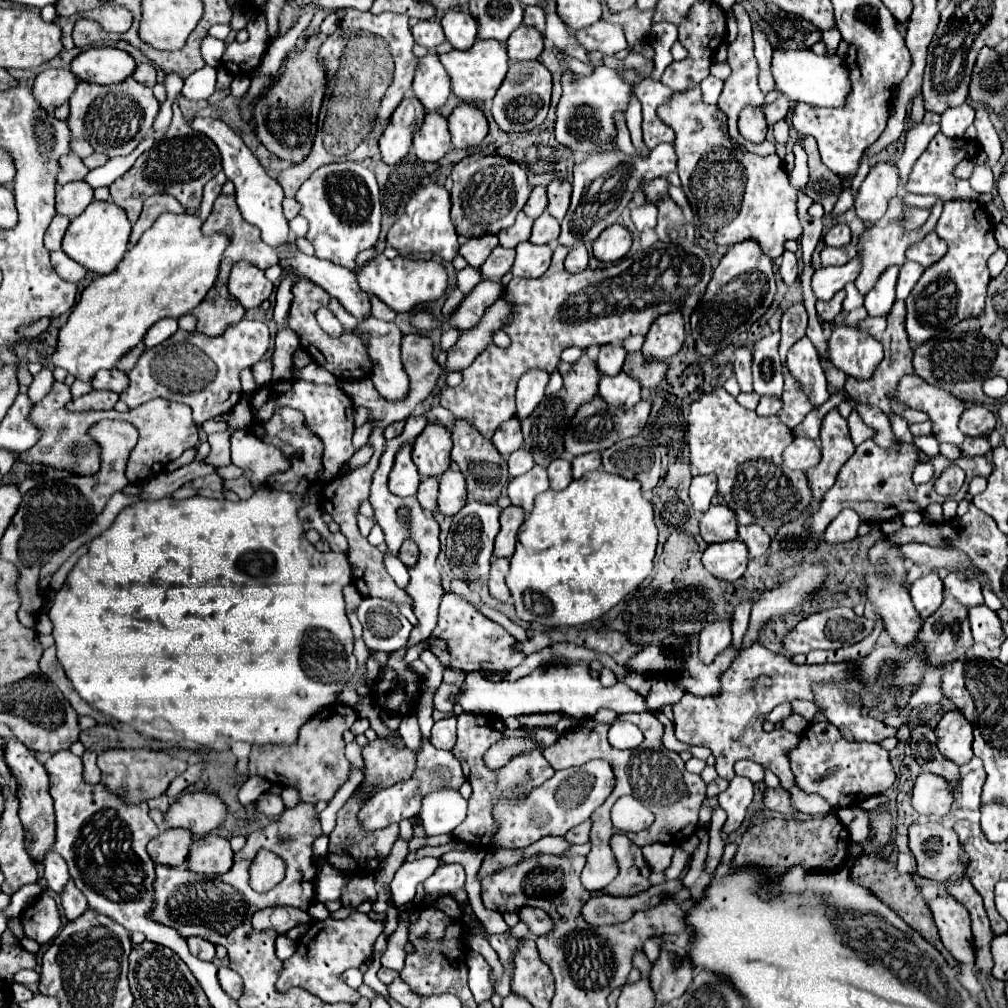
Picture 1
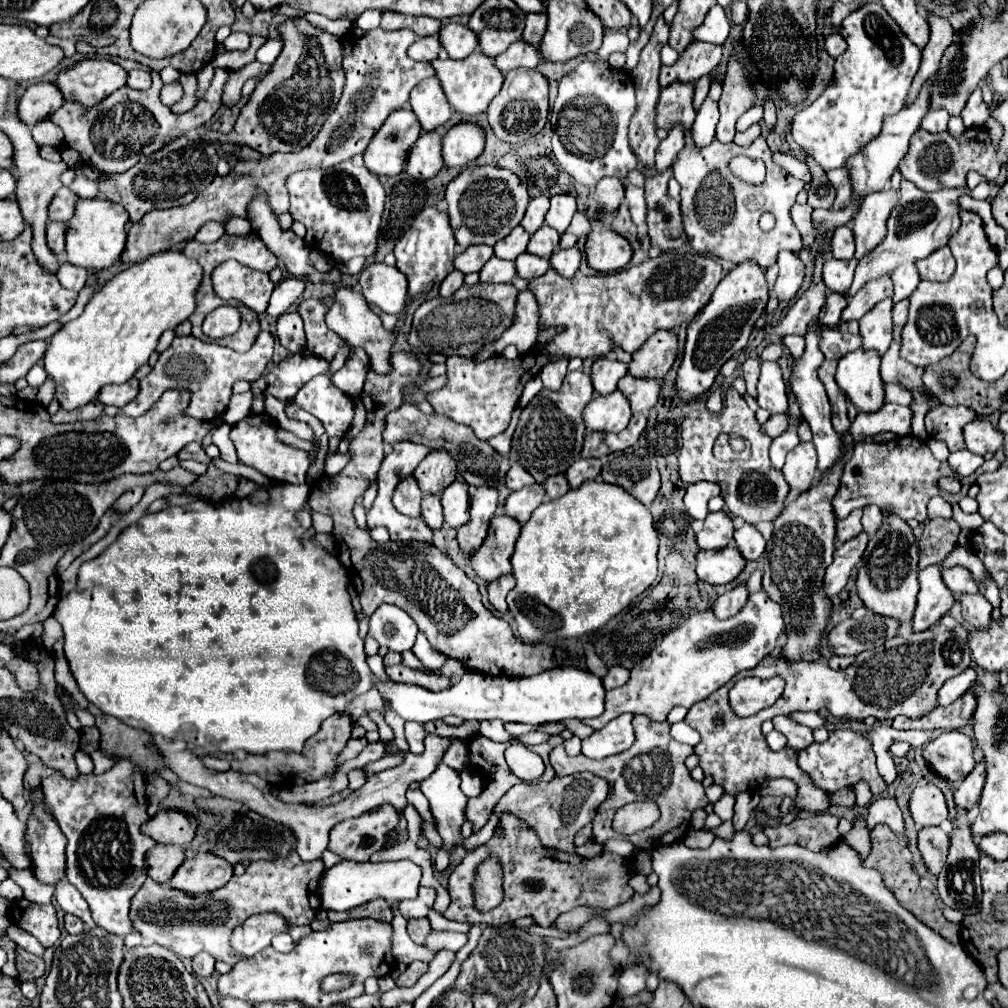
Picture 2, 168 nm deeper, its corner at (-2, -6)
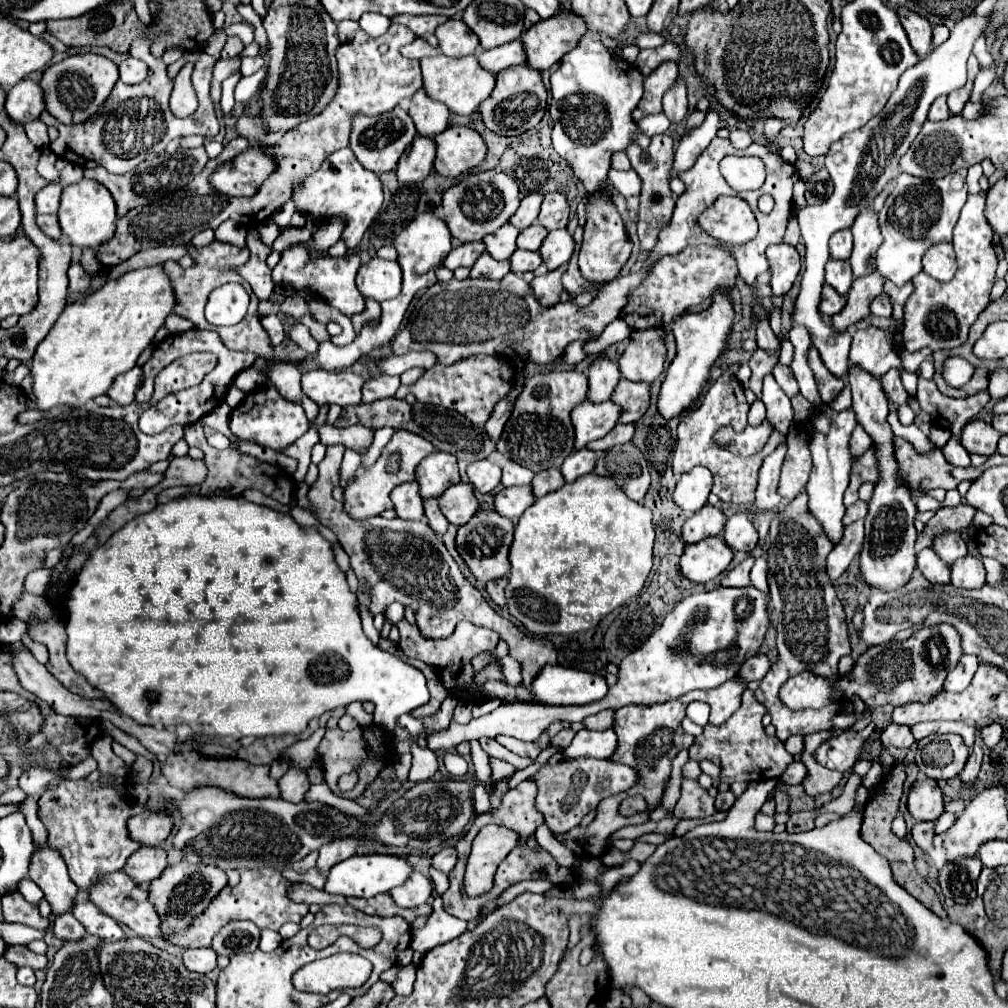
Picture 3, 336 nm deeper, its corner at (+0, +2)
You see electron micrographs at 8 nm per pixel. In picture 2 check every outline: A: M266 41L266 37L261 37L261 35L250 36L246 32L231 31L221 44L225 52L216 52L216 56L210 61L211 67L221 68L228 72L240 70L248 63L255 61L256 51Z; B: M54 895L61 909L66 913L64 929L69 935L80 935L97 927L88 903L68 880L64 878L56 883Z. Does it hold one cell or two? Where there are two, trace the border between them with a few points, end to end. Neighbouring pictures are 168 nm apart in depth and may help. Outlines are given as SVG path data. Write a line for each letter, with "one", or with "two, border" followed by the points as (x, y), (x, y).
A: two, border (251, 36), (249, 38), (249, 45), (244, 49), (227, 50), (225, 52)
B: two, border (66, 914), (73, 914), (83, 923), (86, 930)

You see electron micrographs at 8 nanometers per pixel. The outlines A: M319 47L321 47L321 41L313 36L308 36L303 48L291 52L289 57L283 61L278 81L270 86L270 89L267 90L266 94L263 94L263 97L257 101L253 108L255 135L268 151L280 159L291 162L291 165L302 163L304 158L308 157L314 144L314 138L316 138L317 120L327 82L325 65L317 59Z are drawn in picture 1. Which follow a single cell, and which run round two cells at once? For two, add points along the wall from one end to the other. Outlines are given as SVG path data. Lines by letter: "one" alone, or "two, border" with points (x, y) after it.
A: one

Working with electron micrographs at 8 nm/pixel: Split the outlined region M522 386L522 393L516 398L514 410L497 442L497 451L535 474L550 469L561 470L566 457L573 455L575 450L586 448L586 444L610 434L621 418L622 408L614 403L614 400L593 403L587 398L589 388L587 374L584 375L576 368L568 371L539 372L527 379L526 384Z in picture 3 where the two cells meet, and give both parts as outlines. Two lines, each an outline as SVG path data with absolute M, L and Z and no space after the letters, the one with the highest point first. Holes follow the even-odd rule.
M576 368L539 372L527 379L522 386L522 393L516 398L514 410L497 442L497 451L535 474L550 469L561 470L566 457L575 452L571 412L587 399L587 374L584 375Z
M588 398L571 412L575 430L575 450L586 448L586 444L602 439L617 426L622 408L614 400L593 403Z

